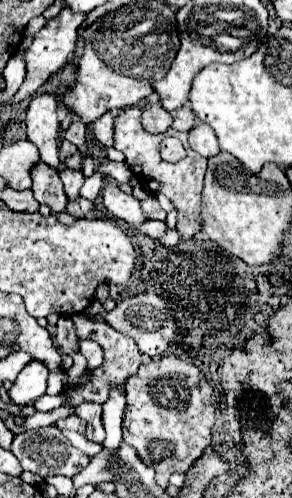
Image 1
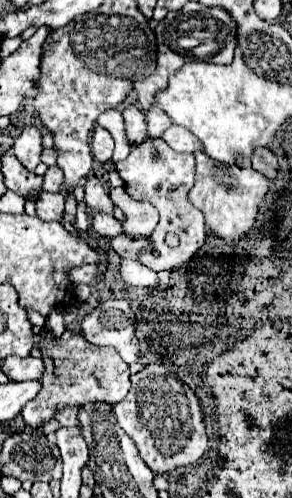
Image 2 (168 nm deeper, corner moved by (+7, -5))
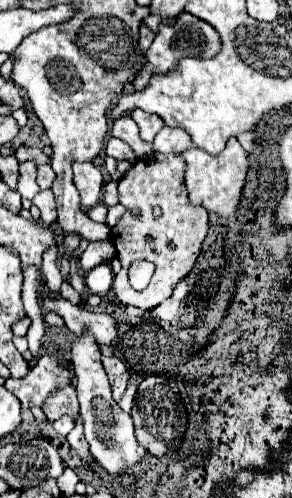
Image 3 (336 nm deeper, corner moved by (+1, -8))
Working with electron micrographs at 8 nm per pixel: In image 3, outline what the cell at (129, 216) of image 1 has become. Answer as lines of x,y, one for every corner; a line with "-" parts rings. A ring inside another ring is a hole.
83,162
83,164
73,164
73,174
75,174
75,186
79,188
81,194
81,204
85,208
93,208
101,204
103,198
103,176
95,164

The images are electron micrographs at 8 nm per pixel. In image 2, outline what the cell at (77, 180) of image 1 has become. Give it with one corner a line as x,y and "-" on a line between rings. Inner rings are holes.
55,165
55,167
49,167
49,169
45,171
45,175
43,175
43,185
41,185
43,191
57,193
59,185
61,185
61,169
57,169
57,165

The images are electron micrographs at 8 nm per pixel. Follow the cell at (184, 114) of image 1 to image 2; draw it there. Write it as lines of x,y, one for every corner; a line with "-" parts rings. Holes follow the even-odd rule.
153,105
151,109
143,113
145,113
145,123
147,123
147,137
161,137
161,133
171,125
169,117
165,117
159,105

